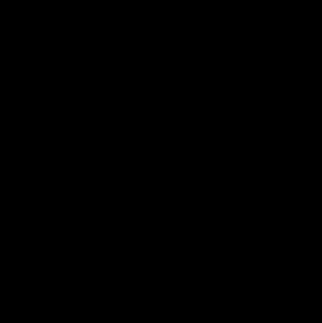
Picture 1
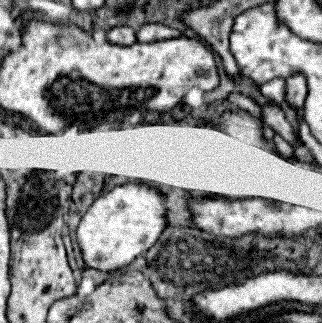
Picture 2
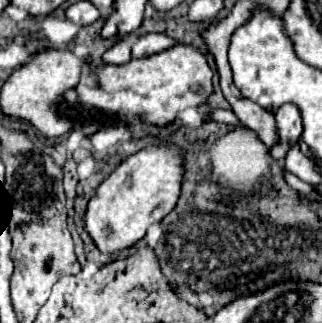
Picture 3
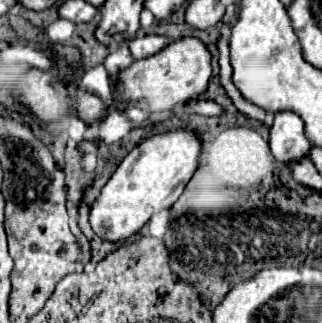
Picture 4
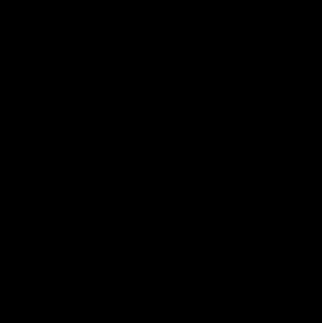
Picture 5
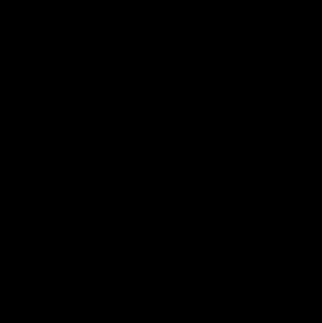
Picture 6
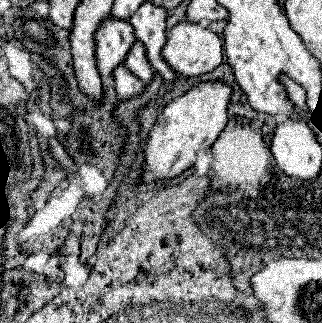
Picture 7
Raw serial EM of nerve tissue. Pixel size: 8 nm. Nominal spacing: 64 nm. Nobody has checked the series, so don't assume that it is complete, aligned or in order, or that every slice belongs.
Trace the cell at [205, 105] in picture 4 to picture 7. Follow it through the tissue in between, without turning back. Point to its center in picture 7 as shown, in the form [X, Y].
[149, 21]

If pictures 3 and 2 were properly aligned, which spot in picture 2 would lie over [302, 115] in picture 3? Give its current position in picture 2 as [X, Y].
[305, 93]

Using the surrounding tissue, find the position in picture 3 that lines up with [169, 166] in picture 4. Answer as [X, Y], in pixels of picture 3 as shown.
[169, 166]

